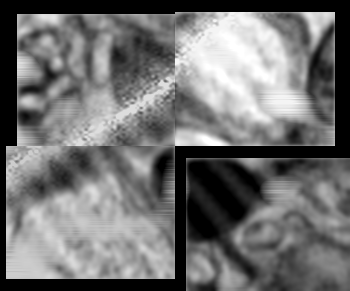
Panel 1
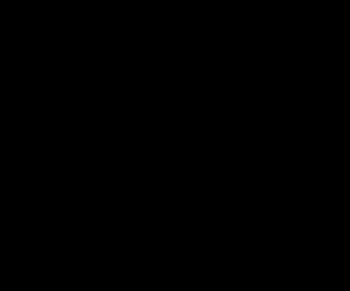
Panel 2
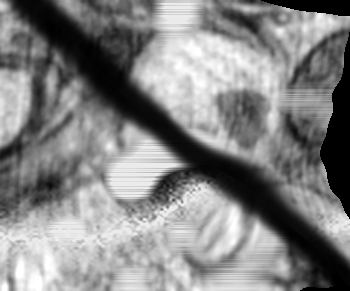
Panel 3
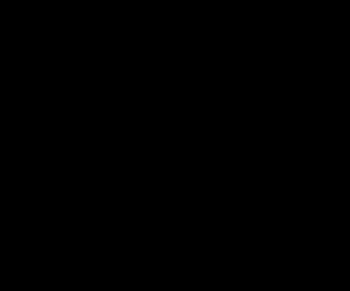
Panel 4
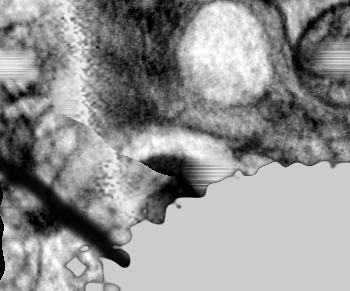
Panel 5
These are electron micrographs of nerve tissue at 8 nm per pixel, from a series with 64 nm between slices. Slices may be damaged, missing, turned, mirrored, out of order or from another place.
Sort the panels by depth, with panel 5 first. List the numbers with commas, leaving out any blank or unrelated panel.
5, 1, 3

